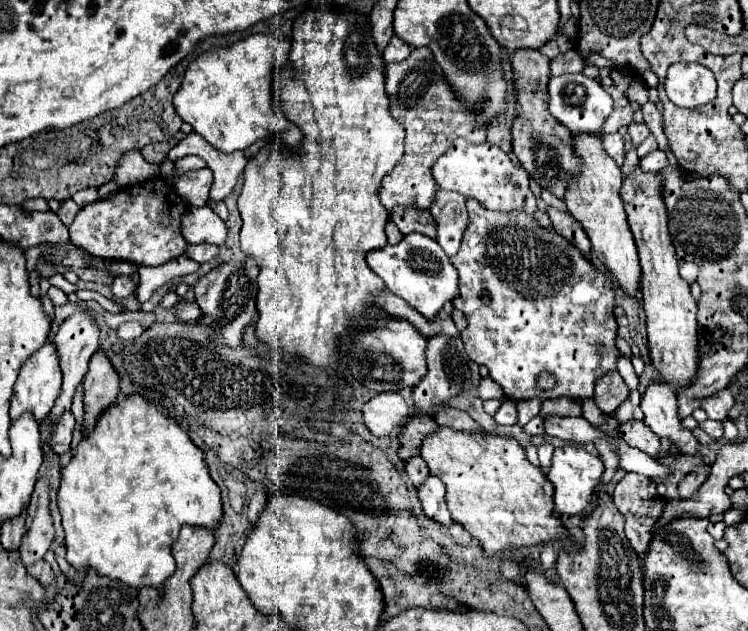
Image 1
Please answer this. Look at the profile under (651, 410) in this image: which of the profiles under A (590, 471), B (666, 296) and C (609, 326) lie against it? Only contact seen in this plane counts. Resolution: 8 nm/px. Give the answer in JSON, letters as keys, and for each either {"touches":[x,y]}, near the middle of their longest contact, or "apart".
{"A":"apart","B":{"touches":[669,384]},"C":"apart"}

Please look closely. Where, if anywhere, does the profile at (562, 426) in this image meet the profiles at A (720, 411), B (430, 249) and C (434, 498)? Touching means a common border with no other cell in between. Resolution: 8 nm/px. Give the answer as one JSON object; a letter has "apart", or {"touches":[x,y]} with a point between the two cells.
{"A":"apart","B":"apart","C":"apart"}

